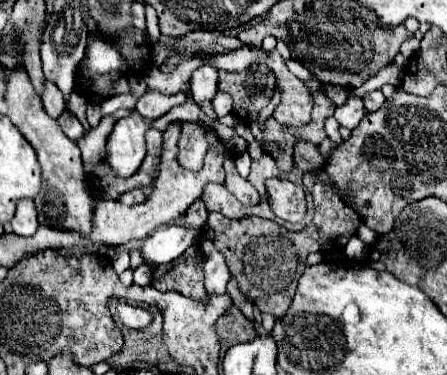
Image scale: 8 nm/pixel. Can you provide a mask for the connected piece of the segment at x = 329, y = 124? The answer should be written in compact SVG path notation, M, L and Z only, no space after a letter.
M330 116L330 118L326 120L326 134L328 134L328 138L330 138L330 140L334 140L336 144L342 144L342 136L340 136L338 128L340 128L340 124L336 122L336 118L334 118L334 116Z

